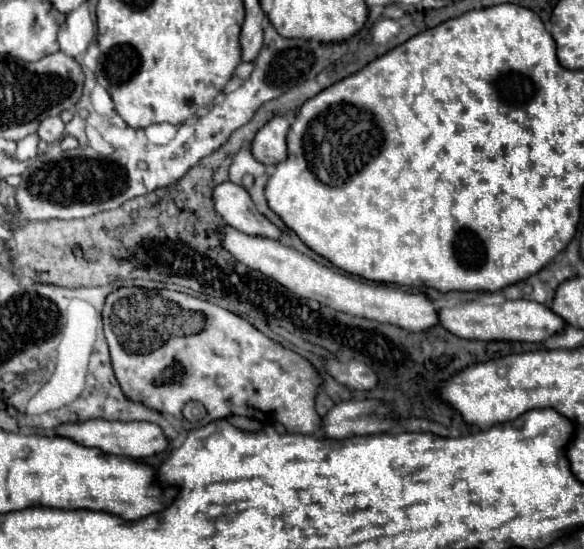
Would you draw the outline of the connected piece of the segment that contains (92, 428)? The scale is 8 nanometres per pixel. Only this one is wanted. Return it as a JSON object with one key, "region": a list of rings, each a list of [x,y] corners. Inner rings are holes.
{"region":[[[86,420],[82,424],[62,424],[62,428],[54,428],[56,436],[66,436],[76,444],[88,448],[100,448],[108,454],[128,456],[128,458],[148,458],[166,450],[168,440],[160,426],[150,422],[110,422],[110,420]]]}

